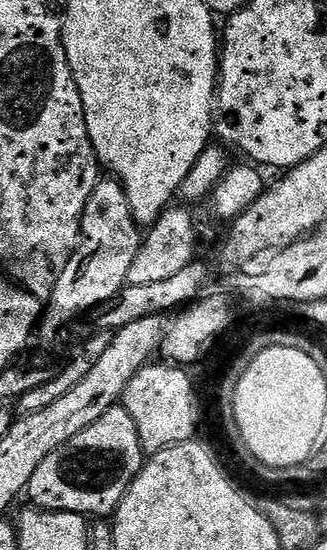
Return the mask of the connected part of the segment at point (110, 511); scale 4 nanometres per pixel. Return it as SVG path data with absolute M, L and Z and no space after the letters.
M121 405L108 409L100 421L88 425L72 441L60 445L56 453L48 453L28 488L28 499L42 511L67 511L87 517L113 516L124 493L142 471L144 452L136 433L136 421L128 417Z

